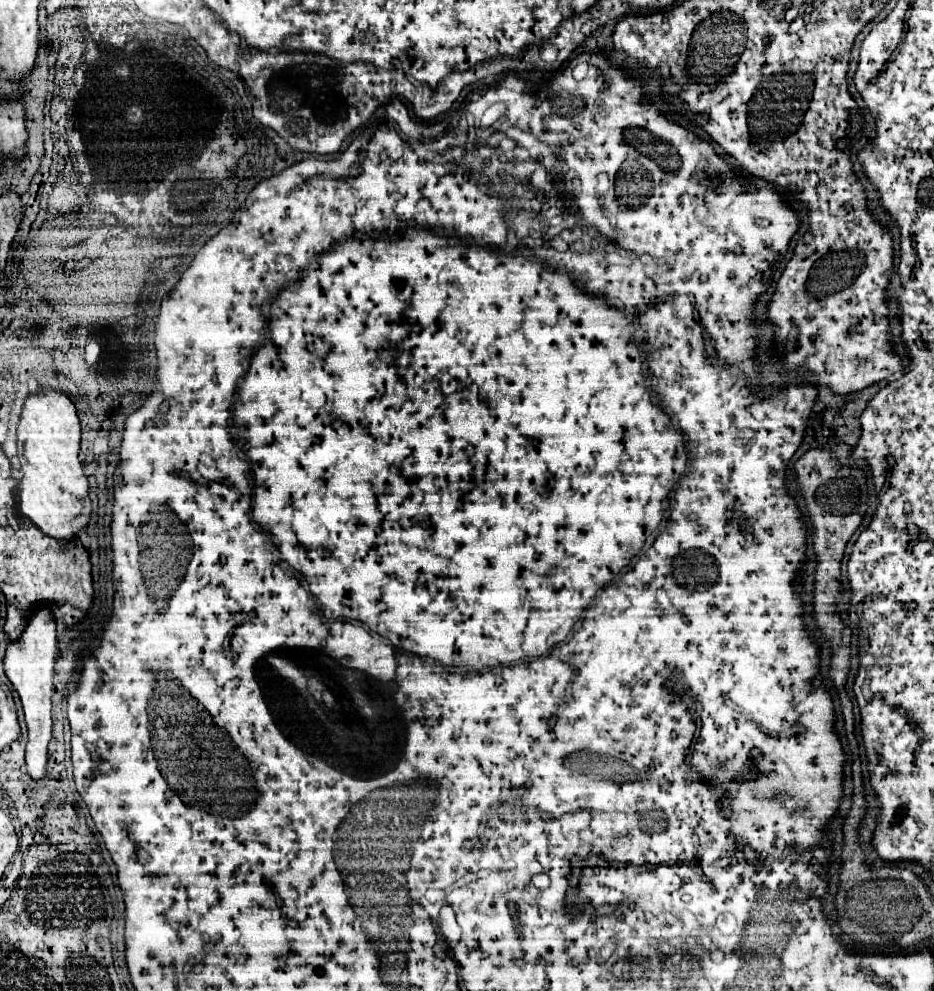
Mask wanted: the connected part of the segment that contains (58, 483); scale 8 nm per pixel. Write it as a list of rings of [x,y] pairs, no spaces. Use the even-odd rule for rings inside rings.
[[[56,388],[30,392],[18,422],[18,440],[24,448],[22,478],[18,482],[20,512],[56,540],[76,538],[90,520],[92,504],[88,498],[88,480],[78,462],[80,420],[70,396]]]

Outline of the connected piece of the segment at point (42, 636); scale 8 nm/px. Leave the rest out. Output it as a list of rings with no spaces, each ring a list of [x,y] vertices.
[[[38,608],[22,632],[22,638],[18,642],[8,642],[6,656],[4,656],[4,672],[16,692],[20,694],[26,724],[28,724],[28,744],[26,744],[26,766],[28,774],[34,780],[40,780],[46,774],[48,764],[48,742],[52,734],[52,678],[54,678],[54,662],[56,662],[56,622],[50,610]]]

